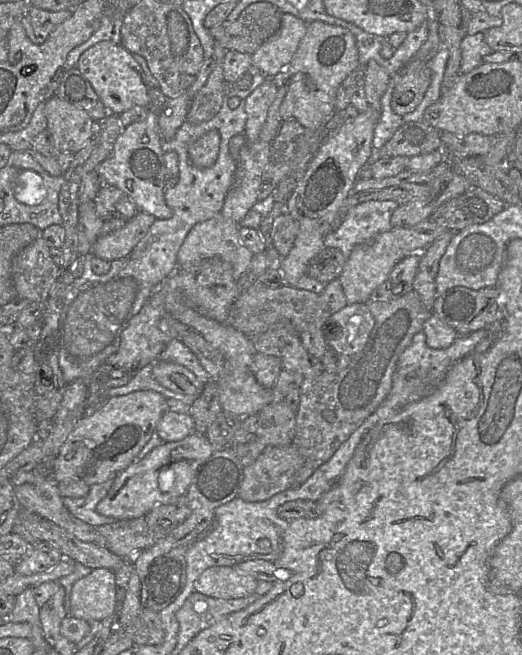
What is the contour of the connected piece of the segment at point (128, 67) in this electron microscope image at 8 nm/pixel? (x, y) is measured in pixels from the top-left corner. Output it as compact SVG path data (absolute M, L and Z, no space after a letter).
M101 41L84 51L77 63L82 75L90 82L105 104L109 114L120 115L134 106L150 107L152 89L159 88L152 75L146 75L132 53L121 43Z

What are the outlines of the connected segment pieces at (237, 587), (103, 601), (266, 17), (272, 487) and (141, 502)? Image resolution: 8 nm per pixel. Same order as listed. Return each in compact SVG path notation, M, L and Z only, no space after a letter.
M214 566L194 581L194 591L213 598L242 598L255 592L257 582L254 577L240 573L233 566Z
M93 569L72 586L69 616L90 622L102 621L115 613L117 598L113 571Z
M260 1L250 4L235 21L225 19L209 32L225 50L252 55L279 30L283 14L276 5Z
M293 443L285 447L267 447L250 465L244 467L244 480L238 497L246 502L262 502L292 487L303 459Z
M196 431L180 441L164 442L116 477L107 496L98 504L97 512L116 521L127 520L144 517L155 506L174 502L186 495L197 469L214 452L215 445L205 434Z

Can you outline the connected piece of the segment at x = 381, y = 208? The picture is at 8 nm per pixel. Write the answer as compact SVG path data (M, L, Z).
M369 200L350 208L337 227L325 235L324 246L338 248L348 259L356 245L392 229L390 218L398 206L393 200Z

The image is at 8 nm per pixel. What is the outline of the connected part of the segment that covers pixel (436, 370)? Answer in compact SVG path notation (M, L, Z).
M483 328L473 333L457 336L447 348L433 349L427 346L425 334L422 331L418 332L398 360L391 391L383 403L386 406L402 408L433 394L442 384L448 370L471 353L483 340L486 333L487 328Z

